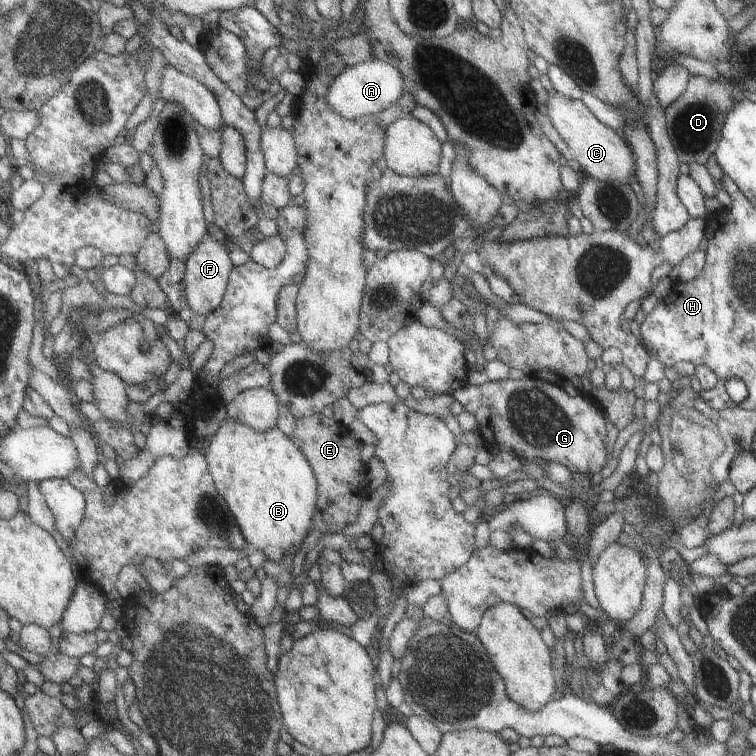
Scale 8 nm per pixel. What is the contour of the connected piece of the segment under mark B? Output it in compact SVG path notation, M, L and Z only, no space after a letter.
M230 418L207 441L210 443L207 450L209 468L247 543L256 550L262 550L267 560L277 563L289 551L297 552L317 512L318 488L314 471L296 443L278 428L256 431Z

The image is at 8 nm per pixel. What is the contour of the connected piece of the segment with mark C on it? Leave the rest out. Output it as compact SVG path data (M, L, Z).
M556 92L549 94L548 104L545 106L552 126L568 144L572 163L582 176L601 181L617 180L618 183L630 185L630 179L637 170L637 164L628 141L622 135L602 124L580 100L571 99Z

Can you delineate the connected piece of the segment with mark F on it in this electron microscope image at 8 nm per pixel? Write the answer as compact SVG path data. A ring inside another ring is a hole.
M208 236L199 244L199 247L188 260L186 277L187 297L191 307L199 315L212 314L220 306L220 303L223 302L231 271L234 270L234 265L230 264L230 259L221 242L218 242L212 236Z

